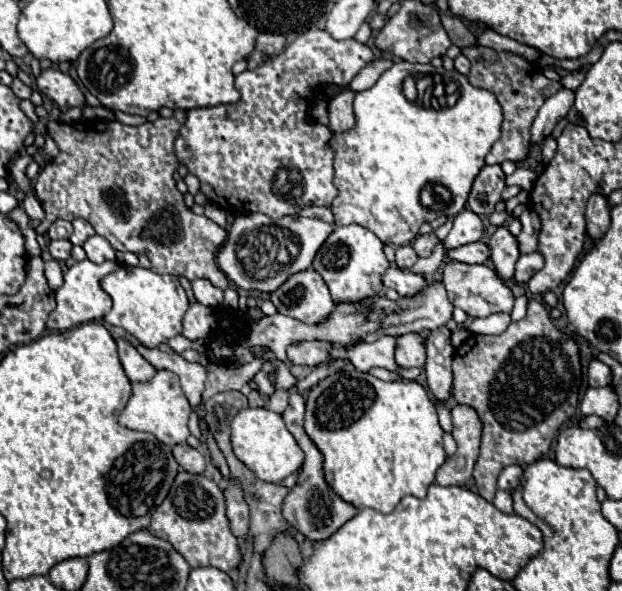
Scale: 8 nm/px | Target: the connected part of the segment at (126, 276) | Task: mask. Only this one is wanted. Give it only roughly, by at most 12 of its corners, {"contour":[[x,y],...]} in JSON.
{"contour":[[120,266],[100,284],[104,320],[156,348],[182,334],[176,276]]}

